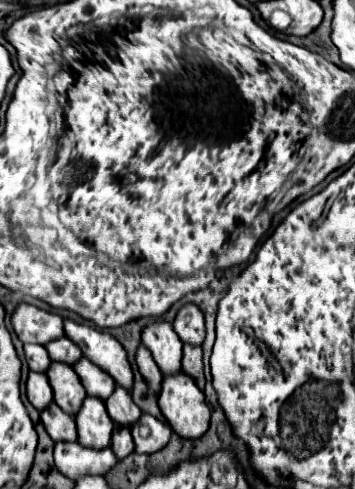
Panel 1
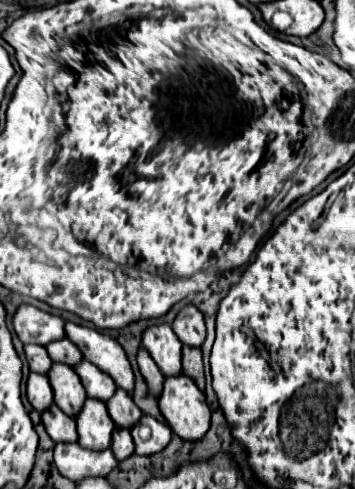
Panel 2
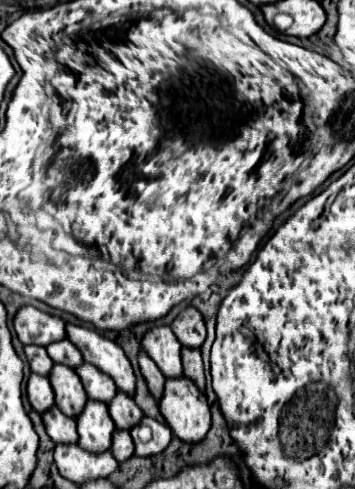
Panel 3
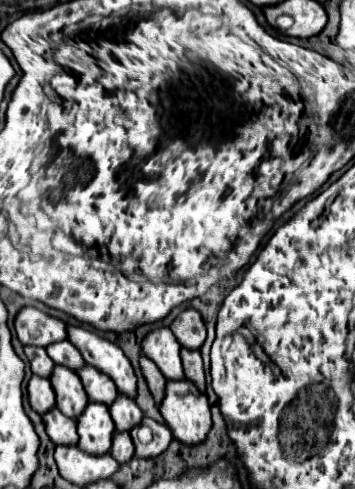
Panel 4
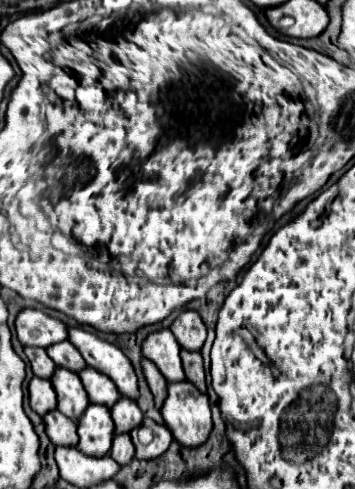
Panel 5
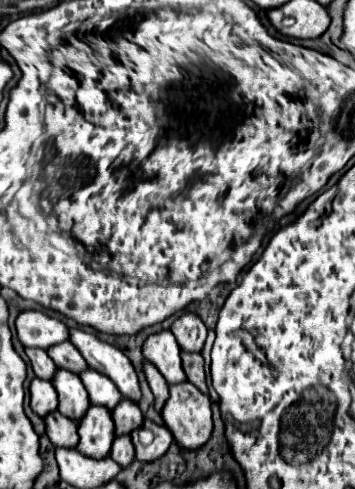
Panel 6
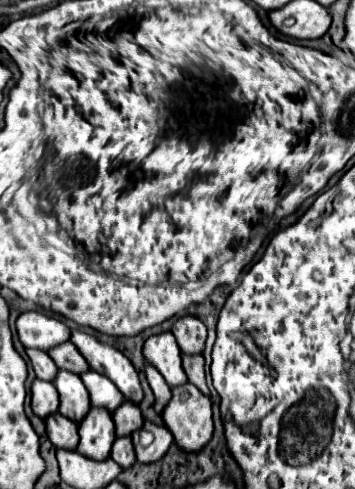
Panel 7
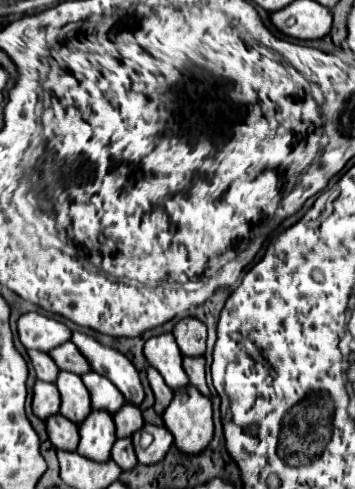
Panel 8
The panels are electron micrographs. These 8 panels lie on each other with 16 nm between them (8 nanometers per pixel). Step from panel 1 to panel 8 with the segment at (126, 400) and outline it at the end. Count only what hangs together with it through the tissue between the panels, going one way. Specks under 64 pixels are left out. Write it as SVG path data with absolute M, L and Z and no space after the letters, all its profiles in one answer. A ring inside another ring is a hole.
M126 402L118 412L112 414L114 424L116 424L116 436L132 436L132 432L140 430L144 426L144 418L138 406Z

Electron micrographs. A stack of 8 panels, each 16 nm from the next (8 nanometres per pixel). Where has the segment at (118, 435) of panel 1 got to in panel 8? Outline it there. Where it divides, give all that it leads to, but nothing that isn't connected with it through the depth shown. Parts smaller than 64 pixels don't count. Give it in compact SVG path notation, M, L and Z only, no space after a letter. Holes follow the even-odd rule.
M118 438L112 446L112 460L116 460L116 464L120 464L120 468L132 468L132 464L136 464L136 454L134 454L134 446L130 438Z

